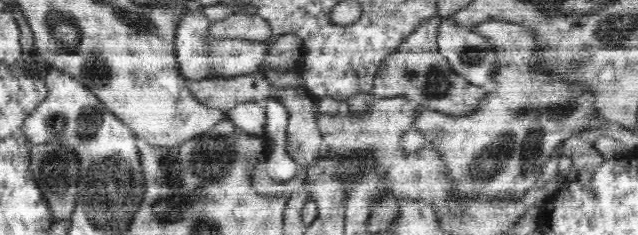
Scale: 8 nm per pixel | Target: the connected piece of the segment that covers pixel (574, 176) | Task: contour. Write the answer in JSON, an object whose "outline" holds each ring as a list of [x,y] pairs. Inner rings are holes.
{"outline":[[[576,134],[566,138],[552,155],[569,157],[573,166],[567,183],[570,184],[573,180],[581,187],[586,188],[592,187],[593,176],[591,175],[593,175],[595,168],[604,162],[602,155],[595,149],[595,146],[583,141]]]}

